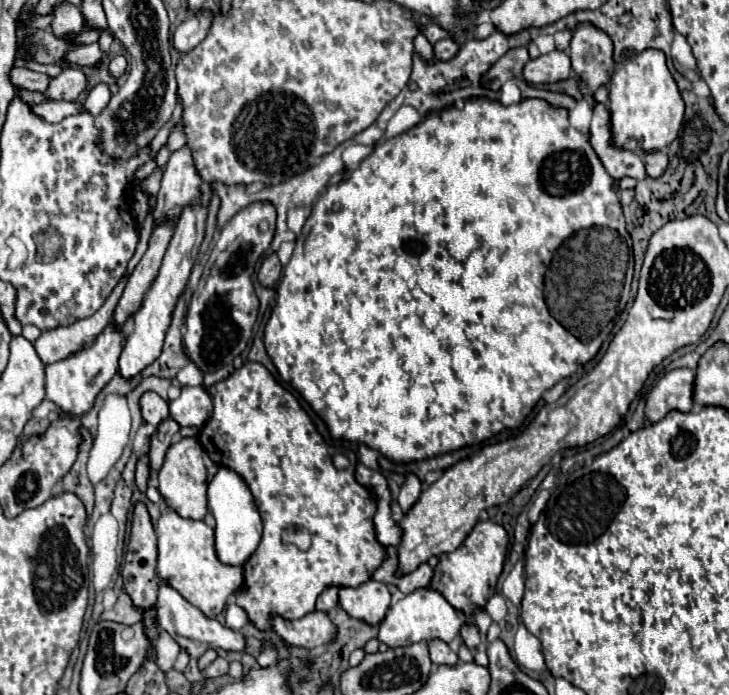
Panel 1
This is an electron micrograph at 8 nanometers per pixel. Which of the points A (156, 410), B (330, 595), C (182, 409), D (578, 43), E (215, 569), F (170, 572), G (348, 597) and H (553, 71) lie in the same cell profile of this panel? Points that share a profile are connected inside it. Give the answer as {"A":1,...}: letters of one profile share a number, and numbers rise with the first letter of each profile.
{"A":1,"B":2,"C":3,"D":4,"E":5,"F":5,"G":6,"H":7}

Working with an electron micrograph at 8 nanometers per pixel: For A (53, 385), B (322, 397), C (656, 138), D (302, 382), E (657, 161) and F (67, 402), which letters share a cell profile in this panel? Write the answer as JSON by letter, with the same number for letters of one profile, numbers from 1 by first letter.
{"A":1,"B":2,"C":3,"D":2,"E":4,"F":1}

